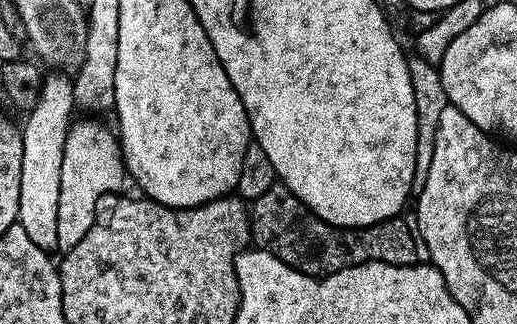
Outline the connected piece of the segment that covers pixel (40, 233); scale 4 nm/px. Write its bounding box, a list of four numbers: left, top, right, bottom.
[17,74,75,252]

